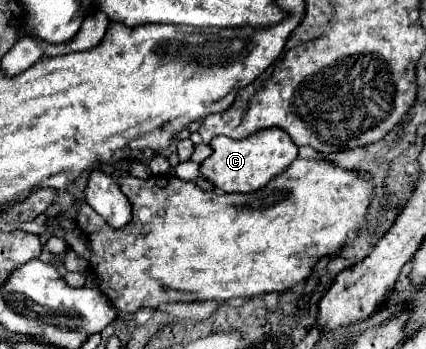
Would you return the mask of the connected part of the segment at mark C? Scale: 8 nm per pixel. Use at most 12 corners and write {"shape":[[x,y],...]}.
{"shape":[[281,128],[219,136],[199,170],[215,188],[247,194],[297,158]]}

